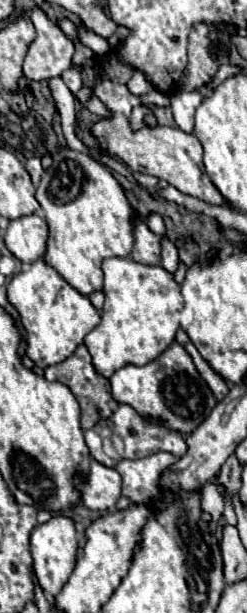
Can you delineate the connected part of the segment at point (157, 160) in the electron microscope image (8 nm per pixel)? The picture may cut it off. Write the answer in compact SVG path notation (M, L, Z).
M103 80L97 86L97 96L101 98L101 102L113 112L111 118L97 122L93 126L93 134L97 136L97 140L101 142L101 146L105 148L105 152L119 156L131 170L167 180L171 186L175 186L179 192L195 196L207 204L217 204L217 206L231 206L223 194L215 188L215 184L209 180L209 176L205 174L205 166L203 166L203 148L201 142L197 140L197 136L187 134L179 128L167 128L167 126L157 126L157 128L143 128L139 132L131 132L129 128L129 112L131 108L137 106L160 106L170 107L170 98L165 96L156 89L151 90L142 96L135 96L127 90L125 84L117 84L113 80Z

